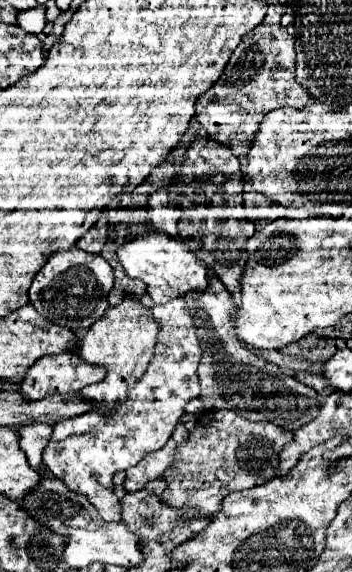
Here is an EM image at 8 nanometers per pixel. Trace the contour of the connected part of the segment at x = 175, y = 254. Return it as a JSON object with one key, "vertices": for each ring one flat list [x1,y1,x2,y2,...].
{"vertices":[[148,230,132,240,126,240,116,254,126,276,138,278,148,286,148,296,154,300,154,304,162,304,170,298,184,296,190,290,204,290,208,286,206,266,200,264,200,260,182,244,182,240,164,232]]}

